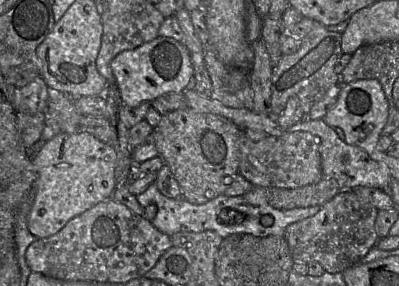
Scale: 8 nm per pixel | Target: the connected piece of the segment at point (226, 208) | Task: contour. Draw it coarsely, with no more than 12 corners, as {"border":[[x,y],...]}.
{"border":[[155,182],[137,196],[151,224],[173,236],[214,231],[283,236],[321,206],[278,210],[268,188],[196,205]]}

